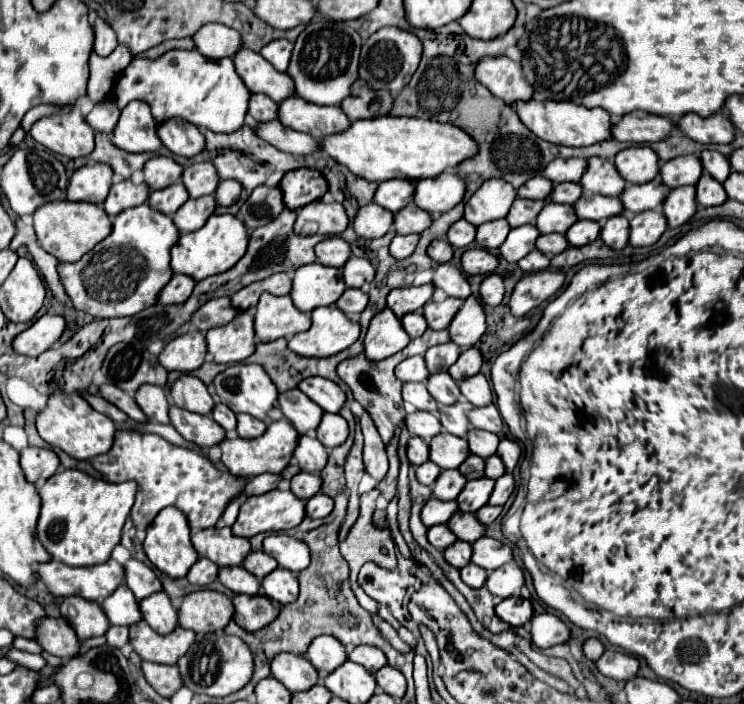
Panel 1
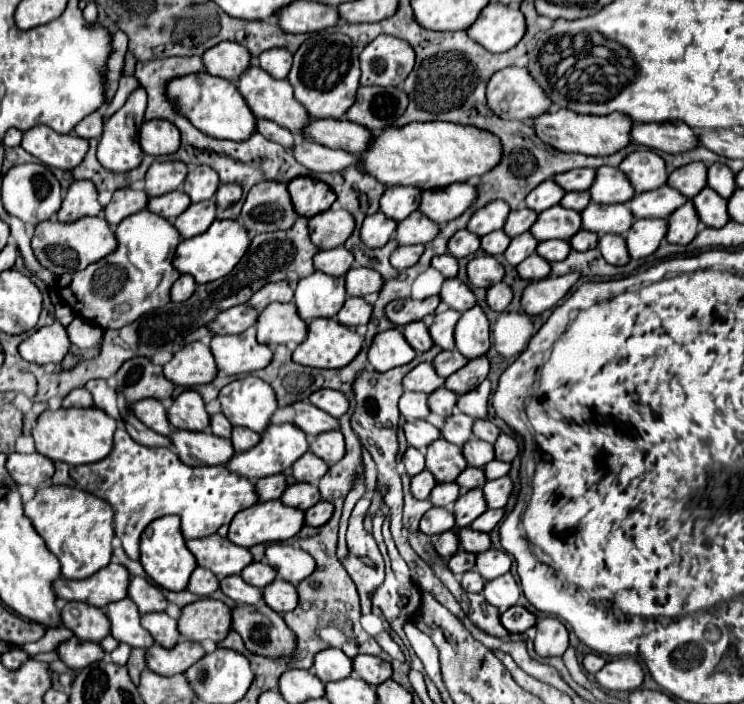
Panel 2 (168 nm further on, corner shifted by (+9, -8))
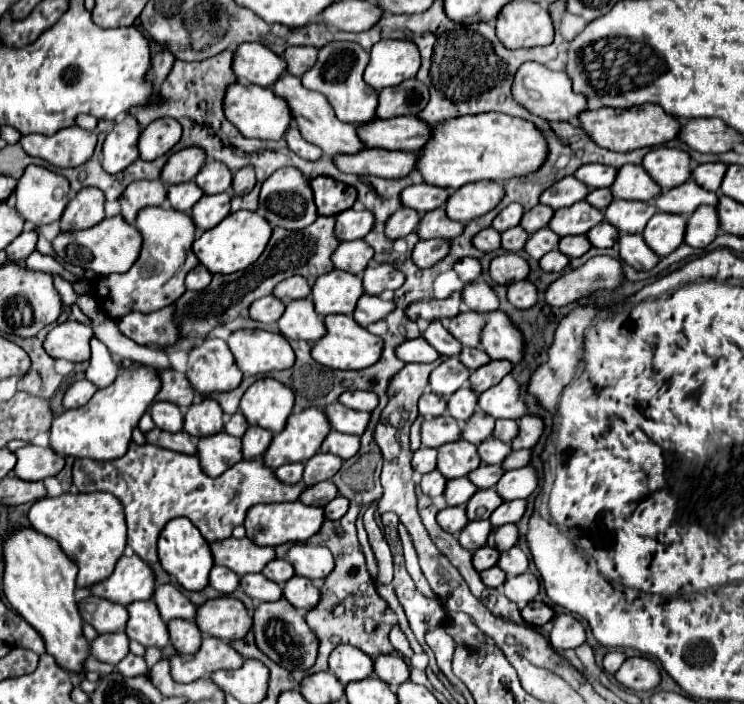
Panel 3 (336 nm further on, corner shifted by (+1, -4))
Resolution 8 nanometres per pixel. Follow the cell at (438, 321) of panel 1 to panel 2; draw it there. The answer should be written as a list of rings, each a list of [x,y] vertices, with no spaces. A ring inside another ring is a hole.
[[[452,309],[434,315],[434,321],[430,325],[430,337],[438,347],[454,349],[454,327],[458,319],[460,319],[460,313]]]

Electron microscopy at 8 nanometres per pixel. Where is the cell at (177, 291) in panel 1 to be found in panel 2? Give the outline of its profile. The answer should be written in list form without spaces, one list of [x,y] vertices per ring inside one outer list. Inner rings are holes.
[[[180,275],[180,277],[176,279],[176,283],[172,285],[170,297],[172,297],[172,301],[180,303],[180,301],[188,299],[188,297],[194,293],[194,289],[196,289],[196,283],[194,283],[192,275]]]

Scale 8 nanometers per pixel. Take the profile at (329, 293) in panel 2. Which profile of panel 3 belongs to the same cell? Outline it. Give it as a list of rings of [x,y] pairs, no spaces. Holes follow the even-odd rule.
[[[334,269],[316,279],[312,287],[312,297],[316,313],[326,317],[330,313],[352,313],[358,299],[364,295],[362,277]]]

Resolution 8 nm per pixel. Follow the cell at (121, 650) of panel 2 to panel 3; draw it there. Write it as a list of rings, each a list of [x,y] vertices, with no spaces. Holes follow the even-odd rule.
[[[128,653],[126,659],[116,667],[120,673],[126,673],[128,677],[136,677],[136,675],[146,675],[148,673],[148,667],[146,667],[146,661],[134,653]]]

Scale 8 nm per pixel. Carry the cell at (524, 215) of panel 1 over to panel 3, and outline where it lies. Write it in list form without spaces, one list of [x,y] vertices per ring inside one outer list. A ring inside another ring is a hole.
[[[536,205],[532,209],[528,209],[520,221],[520,225],[528,231],[528,233],[536,233],[542,227],[548,227],[550,219],[554,215],[554,209],[548,205]]]

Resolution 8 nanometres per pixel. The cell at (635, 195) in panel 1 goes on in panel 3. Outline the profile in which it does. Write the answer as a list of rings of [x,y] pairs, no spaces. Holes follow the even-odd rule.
[[[688,179],[684,185],[662,191],[660,197],[654,199],[654,205],[658,207],[658,211],[666,211],[666,213],[678,213],[678,215],[692,215],[692,211],[696,211],[700,205],[710,205],[716,207],[720,199],[720,193],[714,191],[704,191],[704,187],[698,187],[698,183],[694,179]]]

